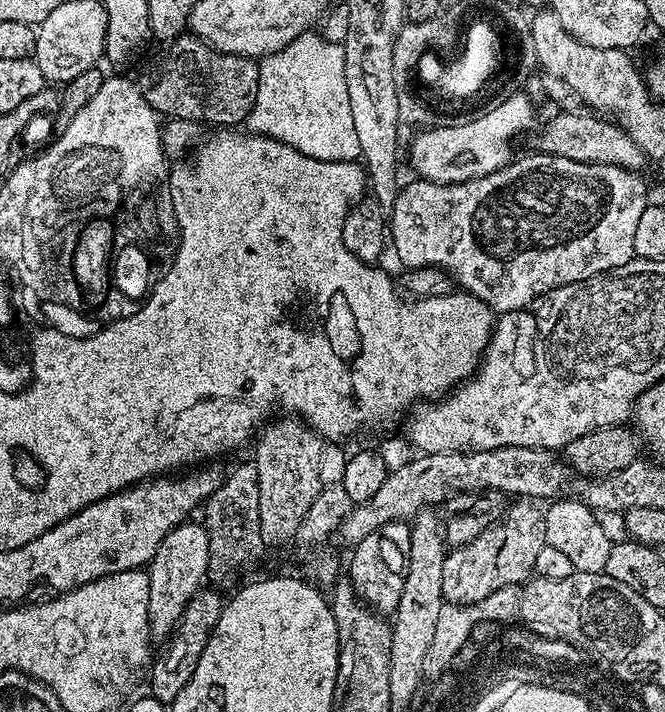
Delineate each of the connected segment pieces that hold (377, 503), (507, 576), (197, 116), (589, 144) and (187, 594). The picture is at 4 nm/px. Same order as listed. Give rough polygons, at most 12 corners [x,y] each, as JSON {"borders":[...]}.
{"borders":[[[546,448],[425,452],[344,516],[362,542],[470,492],[548,502],[569,465]],[[513,503],[449,551],[442,594],[477,604],[534,568],[544,508]],[[191,34],[148,72],[164,118],[240,126],[259,63]],[[560,112],[541,153],[576,166],[643,169],[644,151],[619,123]],[[185,522],[146,571],[148,631],[171,637],[205,587],[210,538]]]}

